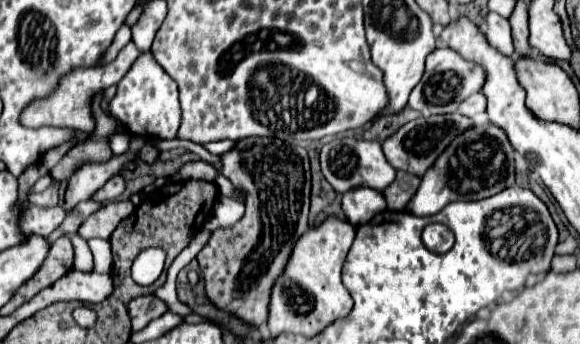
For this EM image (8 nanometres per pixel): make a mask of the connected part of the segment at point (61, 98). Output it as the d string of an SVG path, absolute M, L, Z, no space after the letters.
M129 43L125 49L121 49L117 59L109 65L93 67L93 69L73 69L73 73L61 77L61 81L57 83L57 89L53 89L53 93L49 97L31 101L23 109L21 125L29 127L29 129L67 127L67 129L79 129L79 131L91 133L95 129L95 121L93 121L93 115L91 115L91 99L97 95L97 91L119 83L125 77L125 73L131 69L131 65L135 63L135 59L139 55L141 55L141 51L133 43Z

